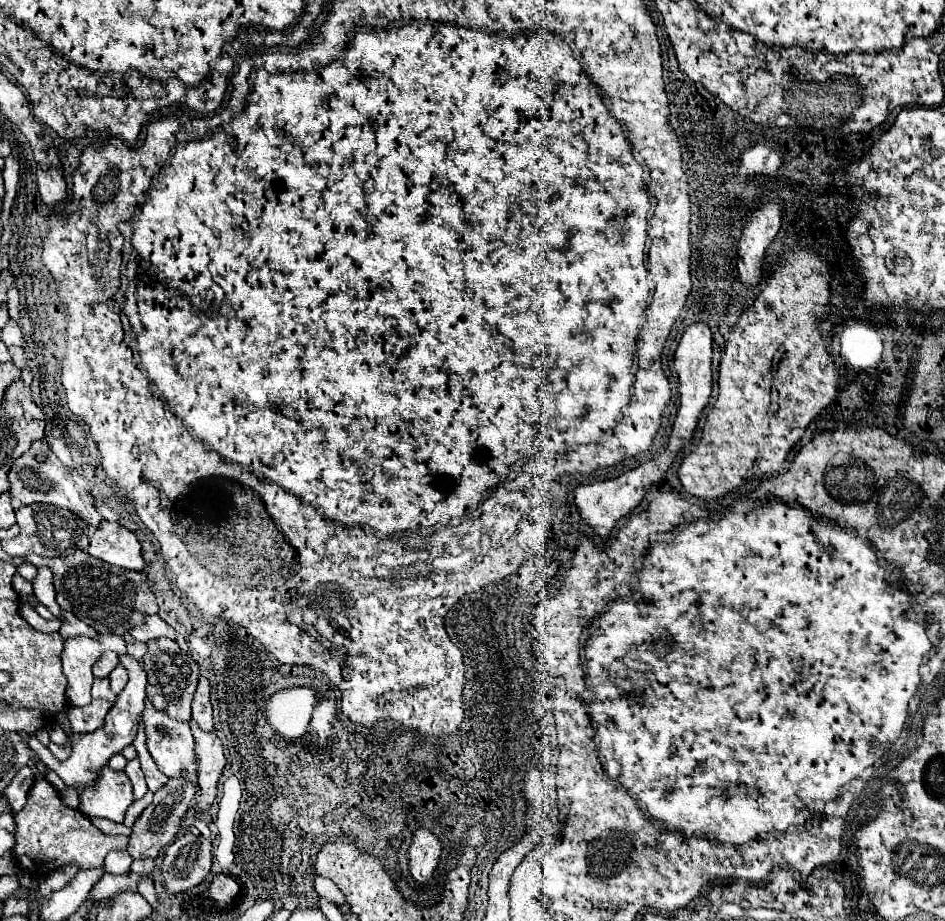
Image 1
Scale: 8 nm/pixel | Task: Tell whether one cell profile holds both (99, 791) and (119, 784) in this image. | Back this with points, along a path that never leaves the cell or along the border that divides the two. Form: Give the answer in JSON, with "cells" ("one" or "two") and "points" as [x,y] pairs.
{"cells":"one","points":[[110,794]]}

